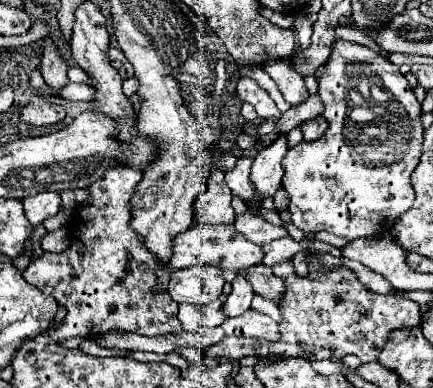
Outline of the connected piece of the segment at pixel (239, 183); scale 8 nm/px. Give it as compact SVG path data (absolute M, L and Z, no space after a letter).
M249 157L239 159L237 165L235 165L235 169L229 171L229 173L225 173L225 181L227 181L233 197L243 199L245 203L249 203L255 197L255 187L253 187L253 183L249 179L249 175L251 175L251 163L253 163L253 159L249 159Z

